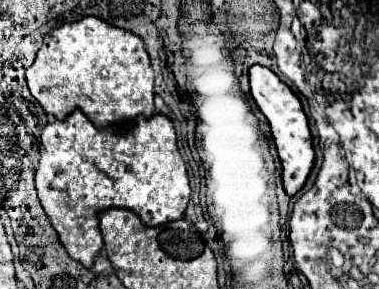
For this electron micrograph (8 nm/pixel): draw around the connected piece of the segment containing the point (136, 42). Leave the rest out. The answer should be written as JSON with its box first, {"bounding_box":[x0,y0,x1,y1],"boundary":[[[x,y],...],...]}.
{"bounding_box":[25,17,153,127],"boundary":[[[83,17],[75,23],[63,23],[51,29],[43,37],[43,45],[37,51],[33,65],[25,73],[29,81],[31,95],[41,103],[45,113],[65,119],[75,107],[81,109],[97,127],[107,127],[113,123],[133,123],[137,115],[153,115],[153,67],[149,55],[145,51],[145,43],[133,31],[125,31],[119,27],[109,25],[99,17]]]}

